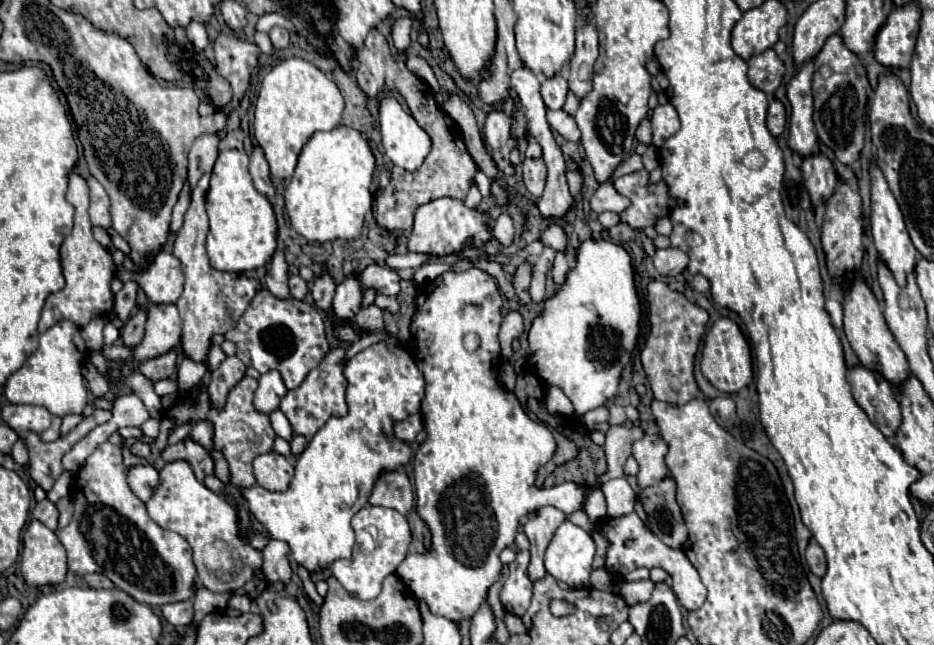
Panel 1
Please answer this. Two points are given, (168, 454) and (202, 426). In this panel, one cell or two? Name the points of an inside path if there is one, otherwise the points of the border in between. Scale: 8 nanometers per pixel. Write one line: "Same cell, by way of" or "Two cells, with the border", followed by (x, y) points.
Two cells, with the border (190, 436), (195, 442), (201, 444), (204, 448), (211, 451)

